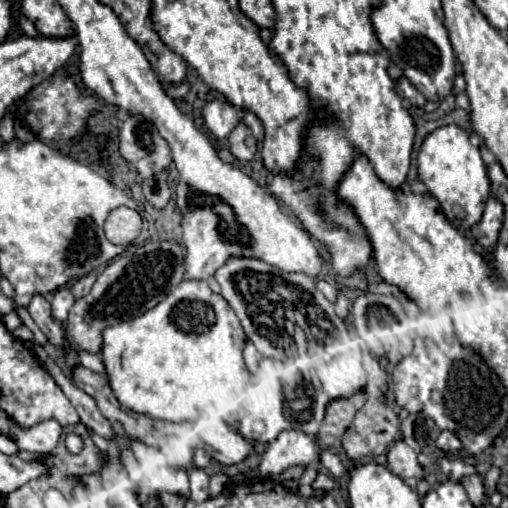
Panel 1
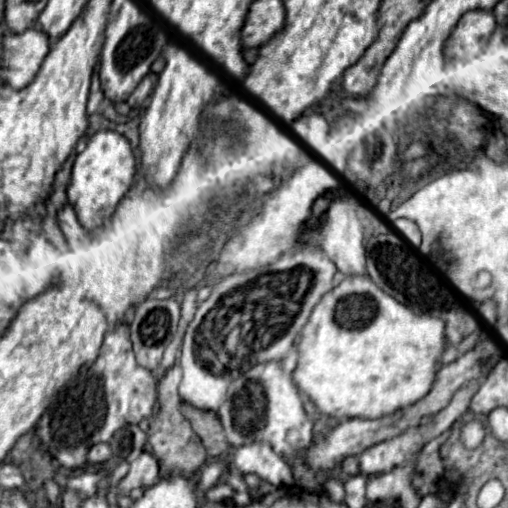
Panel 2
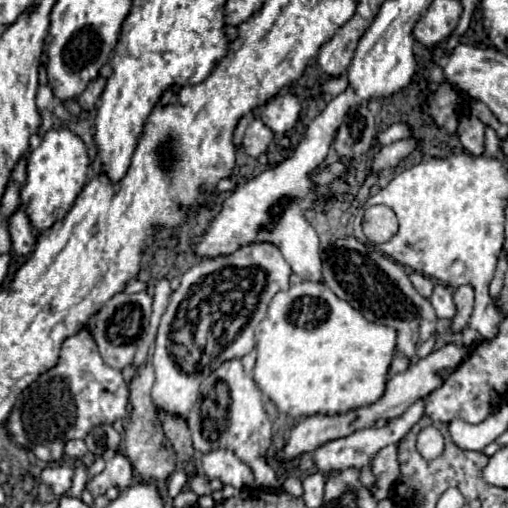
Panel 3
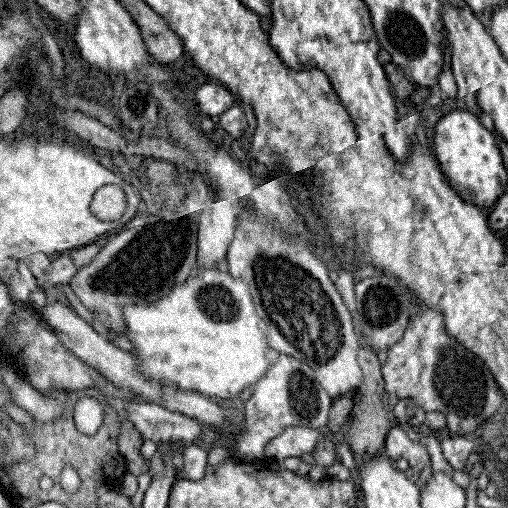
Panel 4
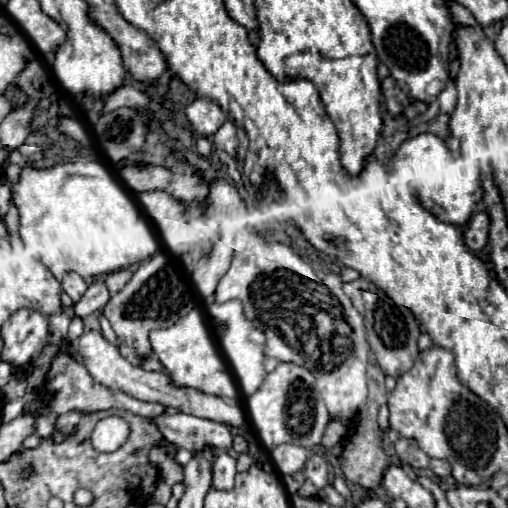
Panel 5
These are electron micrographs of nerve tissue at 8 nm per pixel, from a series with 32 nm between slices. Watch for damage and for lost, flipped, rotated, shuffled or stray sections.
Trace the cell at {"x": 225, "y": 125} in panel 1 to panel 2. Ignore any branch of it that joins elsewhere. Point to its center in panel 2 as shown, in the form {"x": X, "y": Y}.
{"x": 309, "y": 133}

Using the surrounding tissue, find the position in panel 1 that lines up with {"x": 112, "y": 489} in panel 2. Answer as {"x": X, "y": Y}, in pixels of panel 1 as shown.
{"x": 433, "y": 477}

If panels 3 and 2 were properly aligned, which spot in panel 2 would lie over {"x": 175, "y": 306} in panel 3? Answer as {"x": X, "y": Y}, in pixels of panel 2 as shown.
{"x": 202, "y": 314}

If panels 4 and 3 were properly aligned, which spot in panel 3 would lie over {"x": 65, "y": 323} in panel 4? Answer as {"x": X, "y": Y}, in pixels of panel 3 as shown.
{"x": 446, "y": 358}

